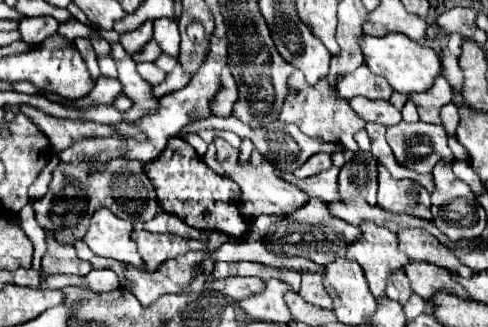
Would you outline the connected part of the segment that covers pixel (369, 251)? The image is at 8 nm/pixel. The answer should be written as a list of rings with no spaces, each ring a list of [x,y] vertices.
[[[366,221],[360,231],[362,237],[348,247],[346,257],[354,259],[364,269],[370,291],[374,299],[380,301],[382,297],[386,297],[386,283],[390,275],[406,267],[410,259],[400,253],[398,237],[392,231],[378,227],[370,221]]]

